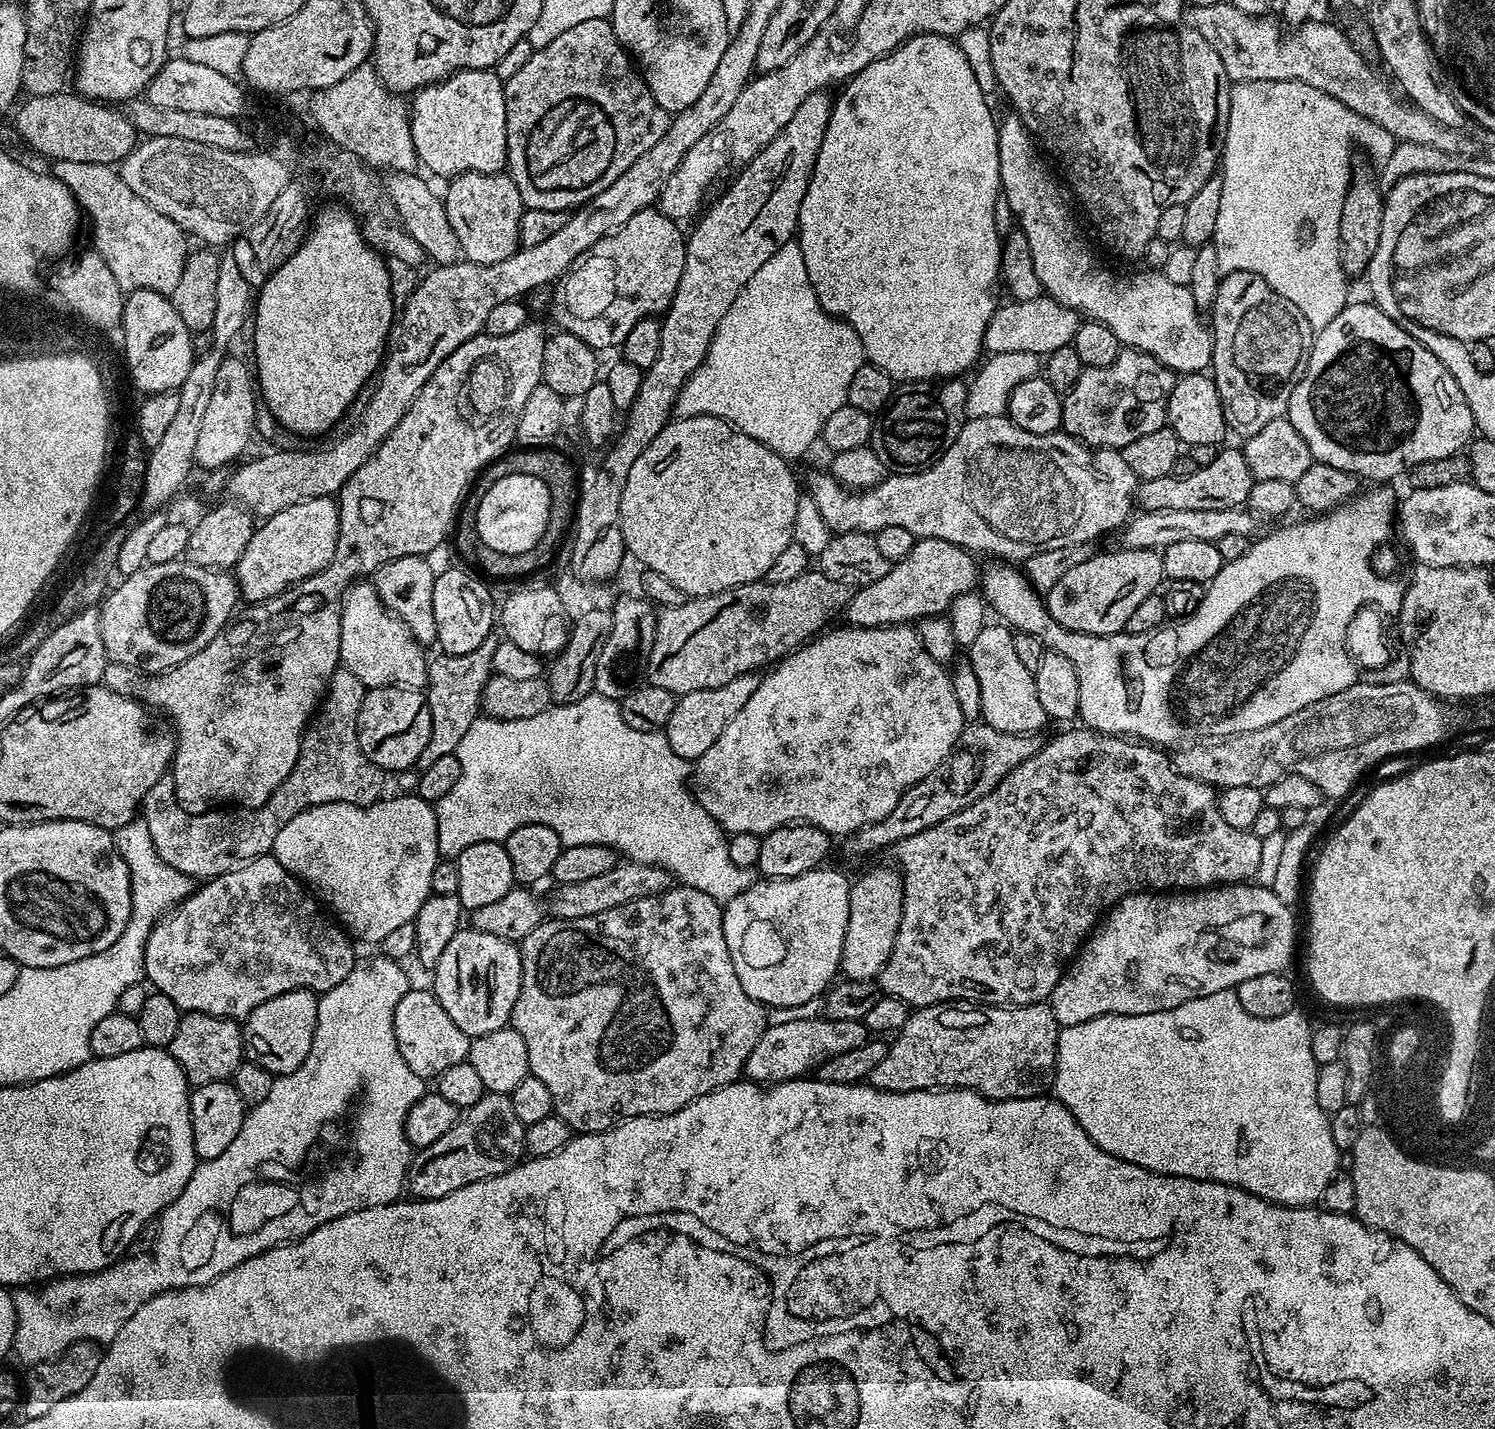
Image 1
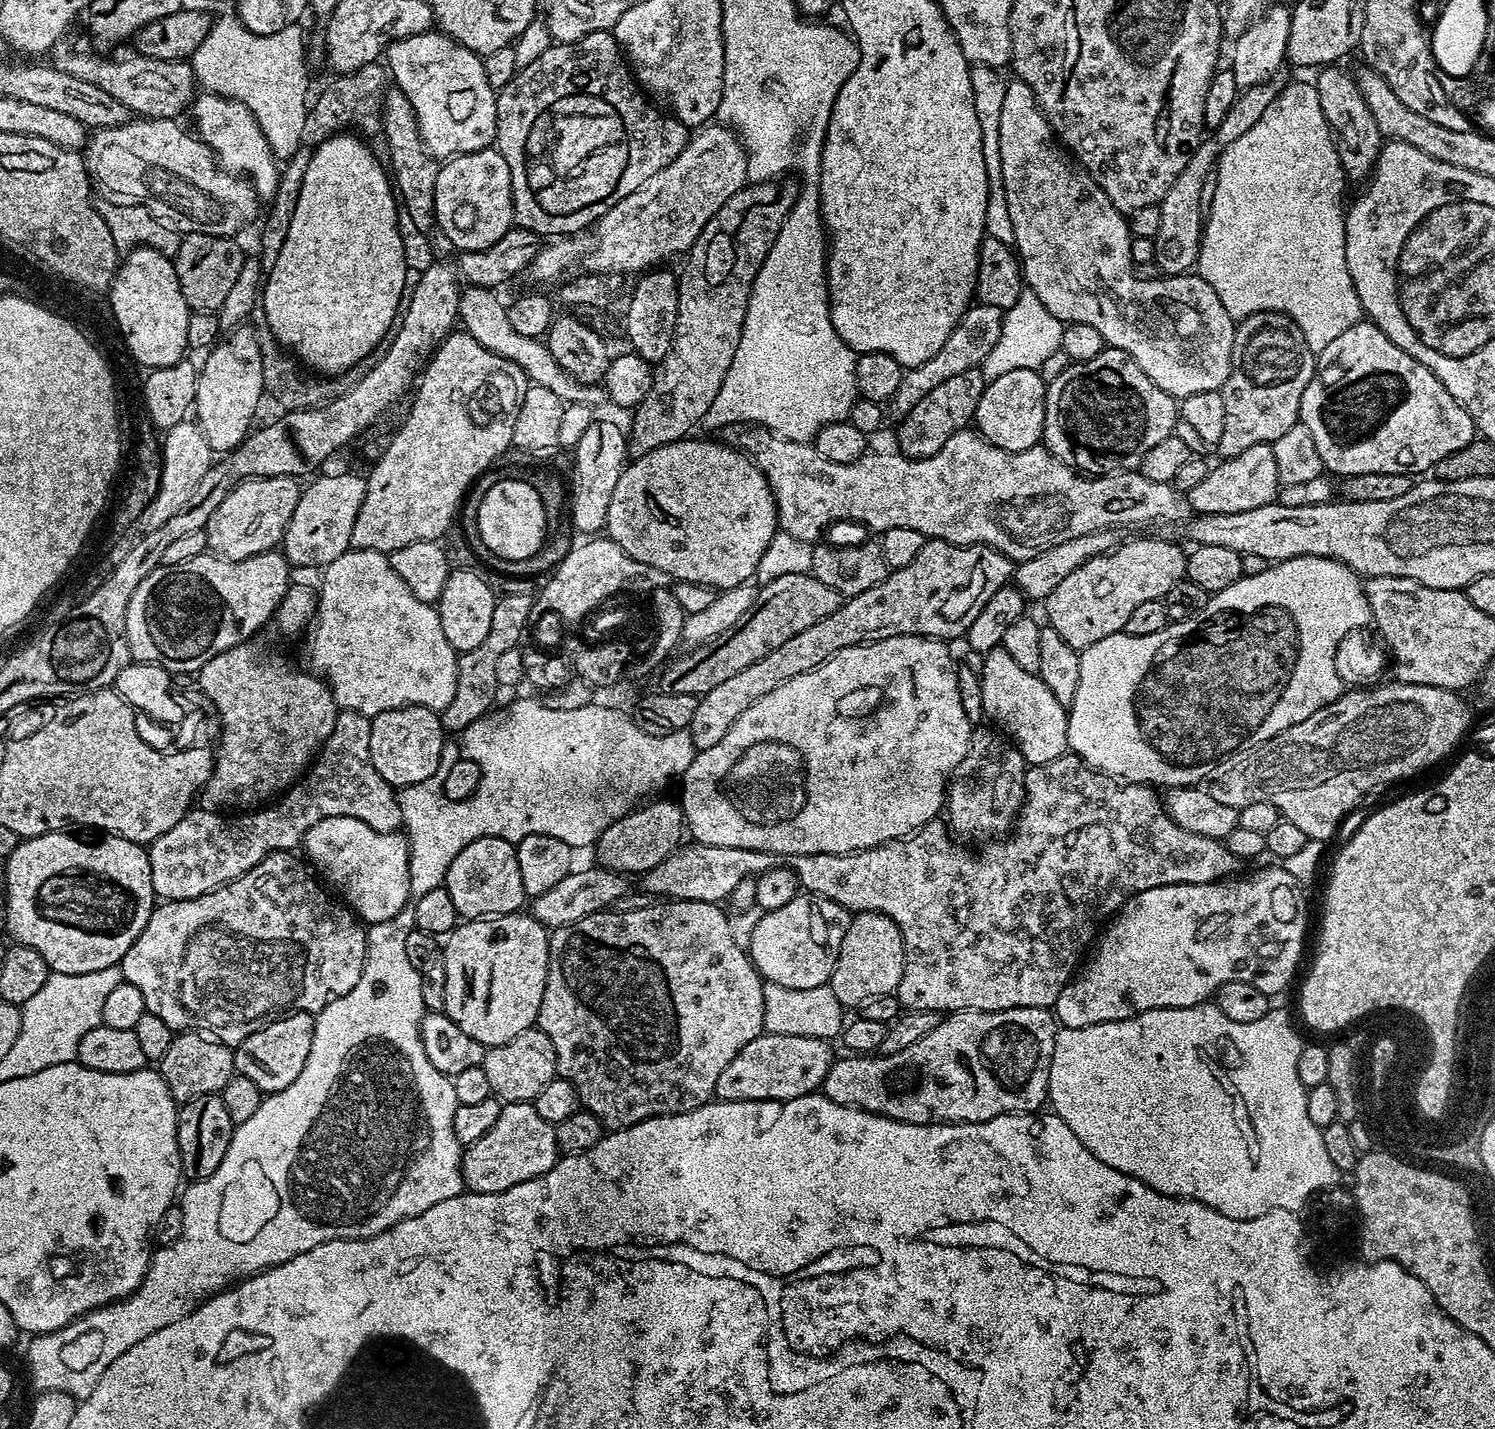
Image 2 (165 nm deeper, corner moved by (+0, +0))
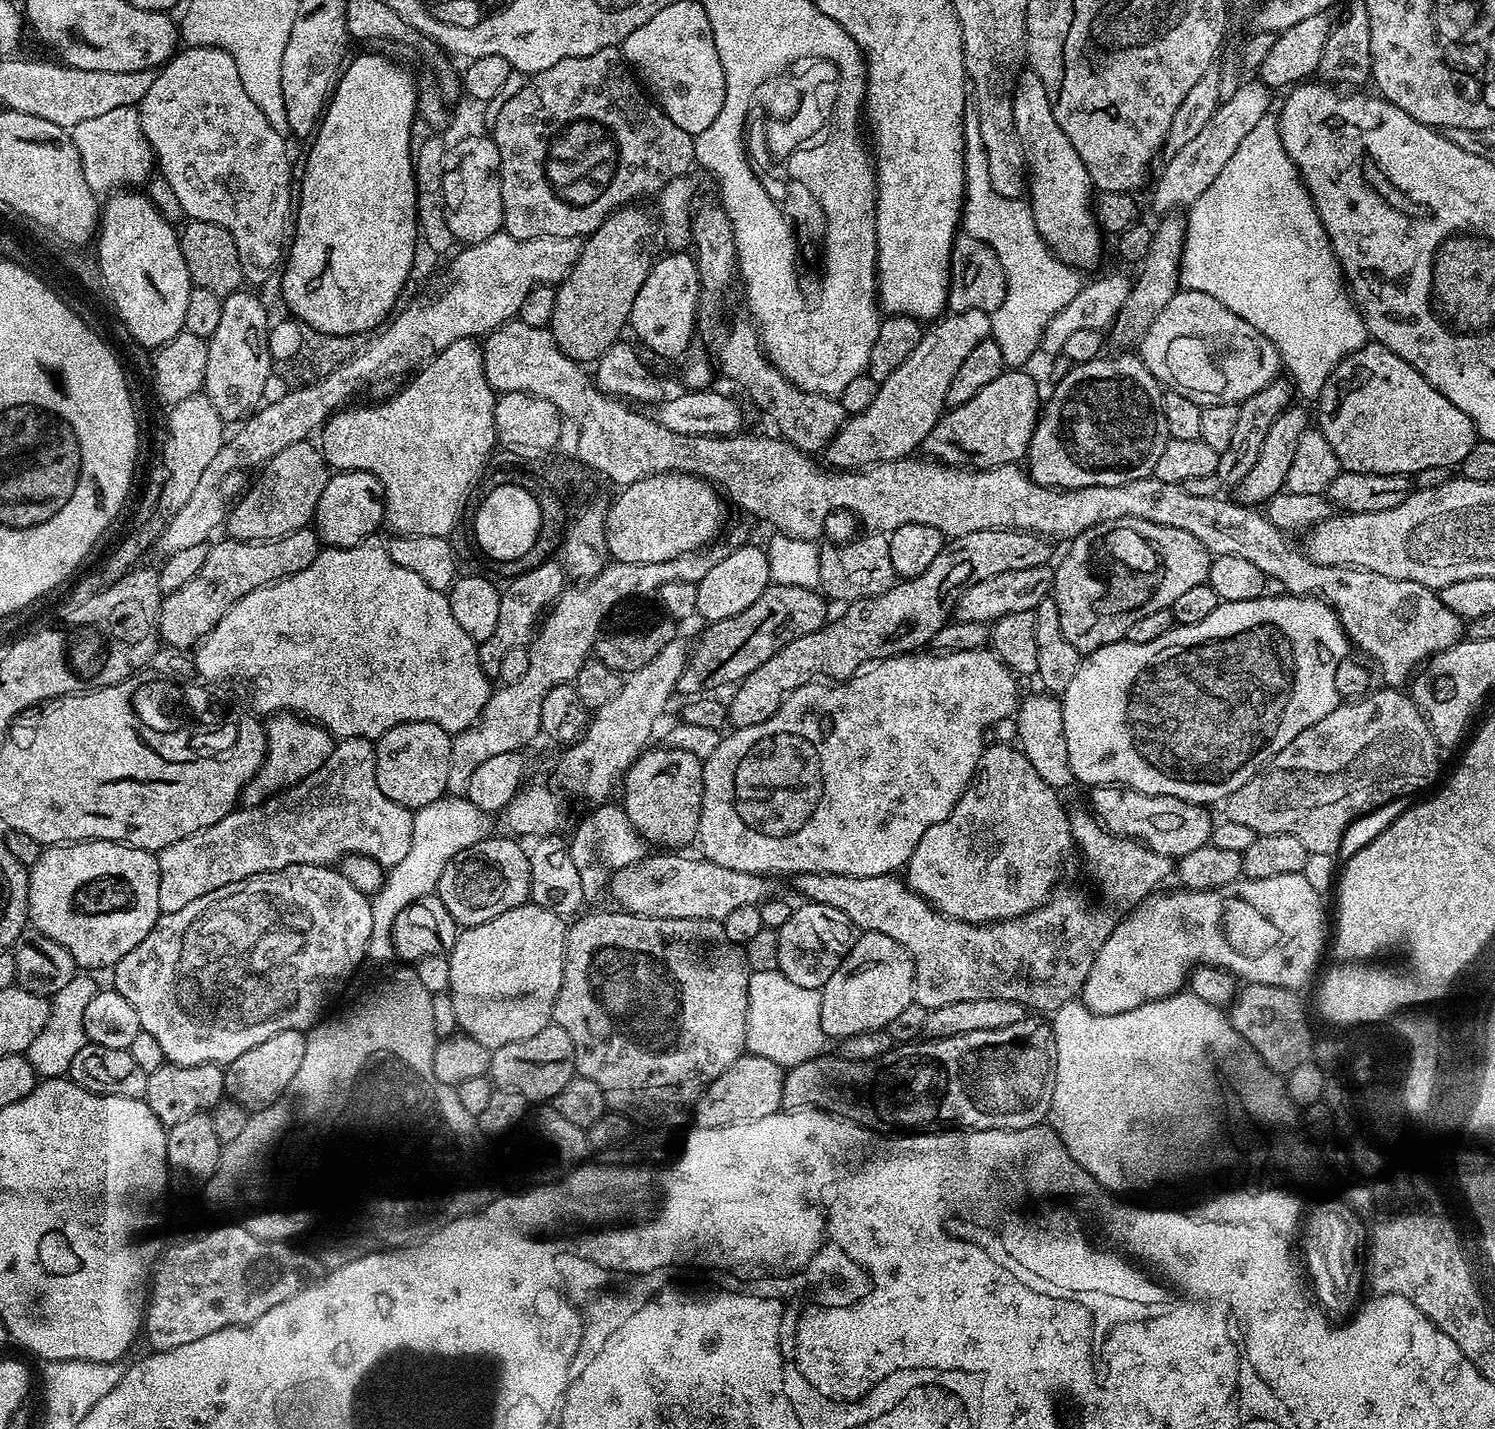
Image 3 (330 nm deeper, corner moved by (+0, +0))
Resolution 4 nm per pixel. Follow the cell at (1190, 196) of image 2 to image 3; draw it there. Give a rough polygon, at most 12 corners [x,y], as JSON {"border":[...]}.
{"border":[[1187,219],[1155,225],[1149,253],[1108,332],[1139,345],[1180,290]]}

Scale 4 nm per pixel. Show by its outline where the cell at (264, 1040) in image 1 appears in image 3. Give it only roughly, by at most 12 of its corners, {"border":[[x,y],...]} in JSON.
{"border":[[282,1030],[224,1068],[227,1099],[269,1108],[287,1093],[308,1036]]}

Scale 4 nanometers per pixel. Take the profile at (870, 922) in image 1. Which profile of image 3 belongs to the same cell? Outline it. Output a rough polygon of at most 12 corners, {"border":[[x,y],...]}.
{"border":[[886,934],[857,935],[821,994],[839,1042],[885,1030],[916,995]]}

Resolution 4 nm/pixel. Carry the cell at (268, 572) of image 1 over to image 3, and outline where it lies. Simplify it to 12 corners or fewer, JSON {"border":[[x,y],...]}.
{"border":[[336,472],[314,531],[329,548],[365,543],[384,524],[384,487]]}

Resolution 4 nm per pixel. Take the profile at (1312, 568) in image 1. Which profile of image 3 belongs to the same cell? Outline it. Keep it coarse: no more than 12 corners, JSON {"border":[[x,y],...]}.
{"border":[[1315,596],[1087,653],[1077,781],[1219,805],[1341,703]]}

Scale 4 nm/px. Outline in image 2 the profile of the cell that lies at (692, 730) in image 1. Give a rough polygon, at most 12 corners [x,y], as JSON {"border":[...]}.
{"border":[[984,544],[914,562],[699,697],[718,746],[742,710],[846,646],[963,637],[1013,576]]}

